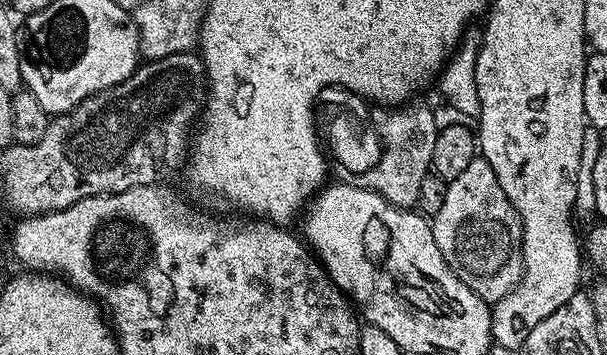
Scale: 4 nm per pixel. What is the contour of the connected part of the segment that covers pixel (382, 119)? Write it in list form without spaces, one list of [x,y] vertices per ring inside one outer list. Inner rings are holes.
[[[377,105],[379,123],[371,125],[371,137],[383,137],[385,151],[379,155],[379,161],[371,163],[371,169],[361,175],[351,175],[348,184],[361,189],[376,191],[385,201],[394,207],[414,208],[419,202],[421,181],[431,171],[433,141],[437,141],[439,127],[435,115],[427,107],[415,105]],[[381,133],[381,135],[379,135]]]

